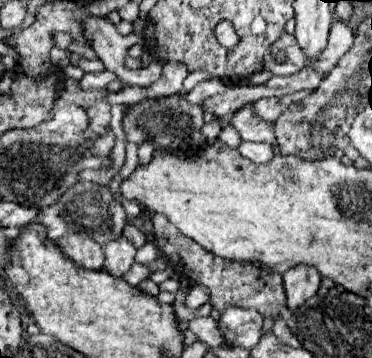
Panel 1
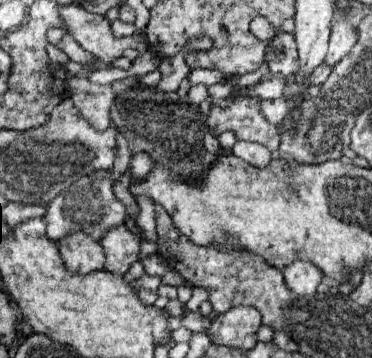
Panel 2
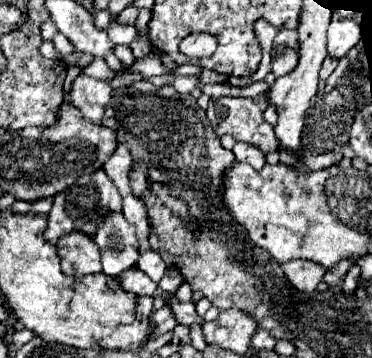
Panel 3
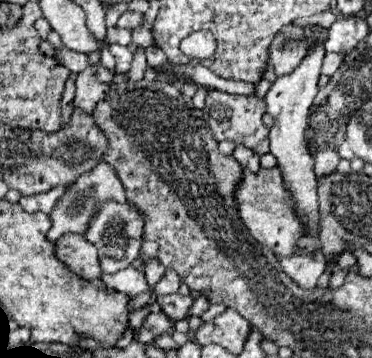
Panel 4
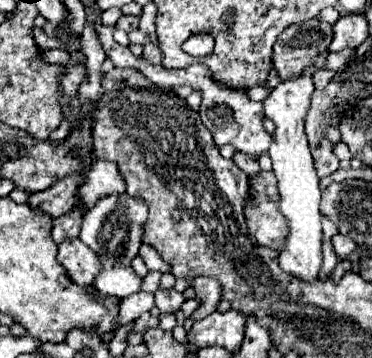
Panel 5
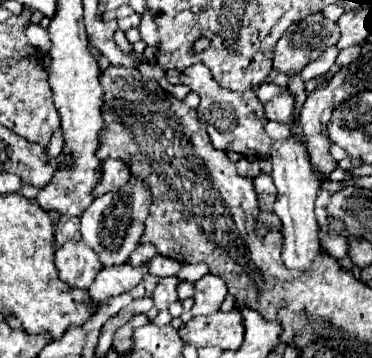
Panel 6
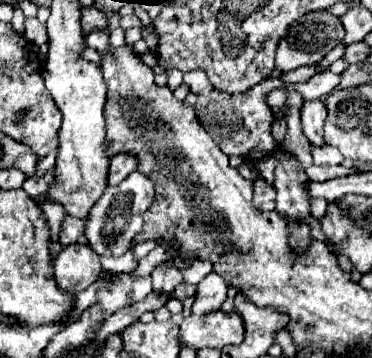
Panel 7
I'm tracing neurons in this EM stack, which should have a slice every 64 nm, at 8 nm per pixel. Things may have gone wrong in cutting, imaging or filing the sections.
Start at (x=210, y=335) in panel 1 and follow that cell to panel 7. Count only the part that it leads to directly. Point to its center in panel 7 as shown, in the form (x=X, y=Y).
(x=165, y=277)

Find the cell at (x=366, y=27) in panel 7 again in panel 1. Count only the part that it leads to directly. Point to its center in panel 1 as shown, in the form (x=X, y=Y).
(x=341, y=41)

